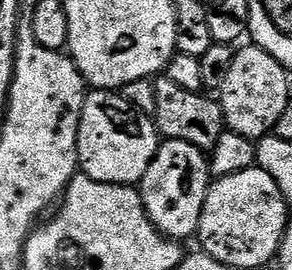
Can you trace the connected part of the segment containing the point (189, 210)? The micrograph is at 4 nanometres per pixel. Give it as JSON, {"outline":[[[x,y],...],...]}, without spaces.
{"outline":[[[162,139],[156,157],[152,165],[148,165],[148,173],[144,173],[140,184],[142,203],[158,232],[170,239],[193,240],[198,234],[200,213],[204,209],[211,182],[212,172],[207,152],[201,151],[196,145],[188,145],[188,141]]]}

